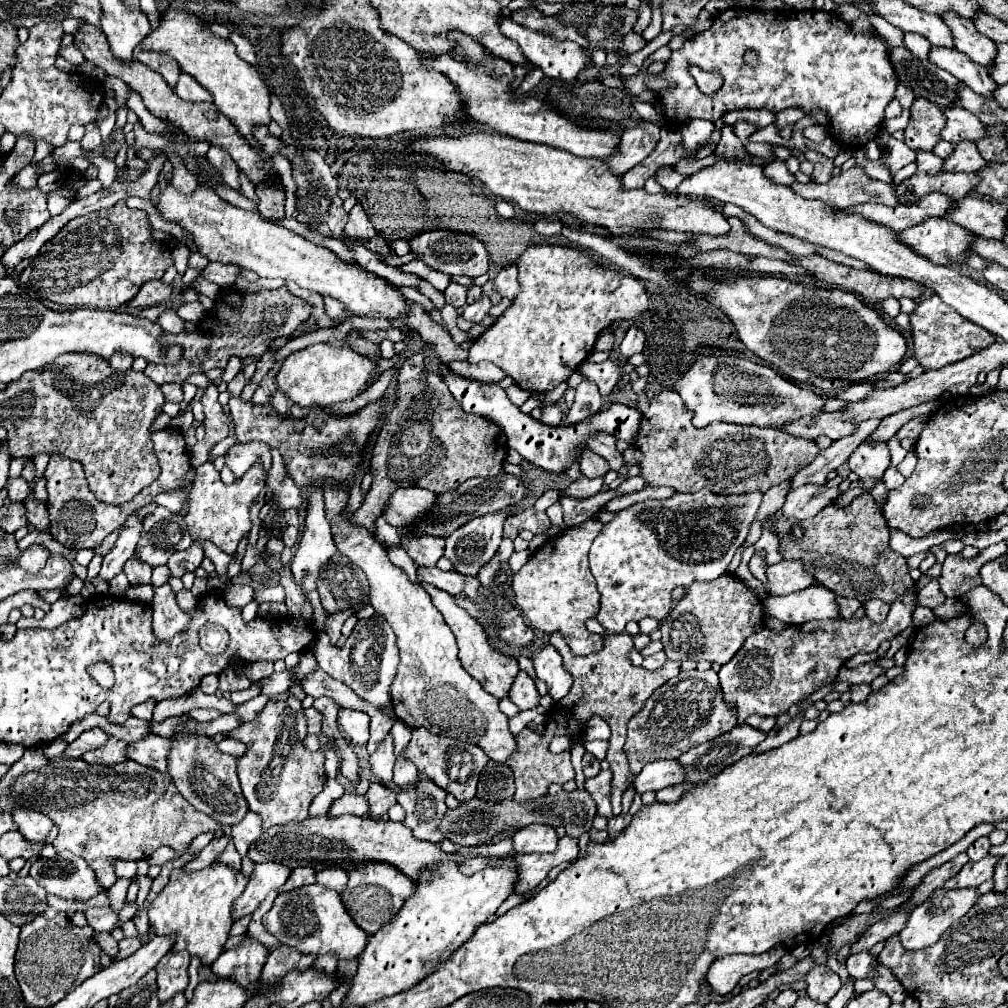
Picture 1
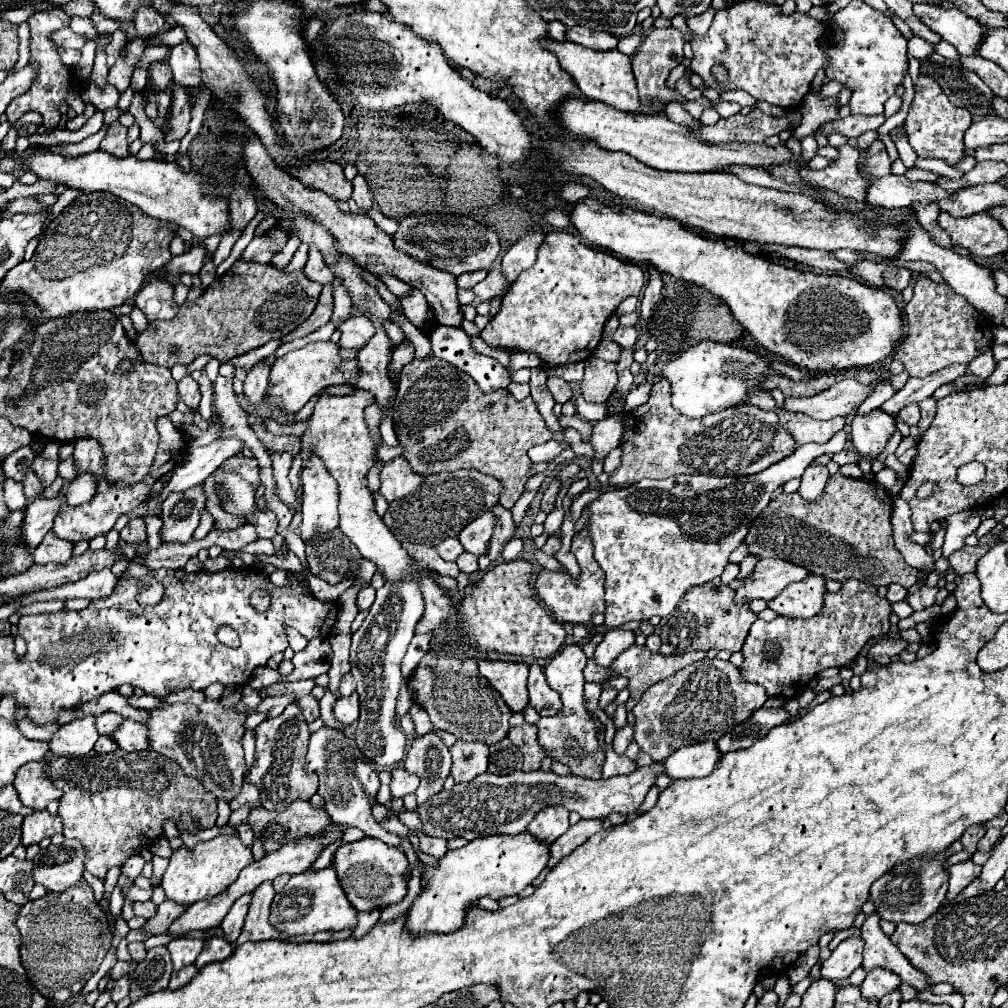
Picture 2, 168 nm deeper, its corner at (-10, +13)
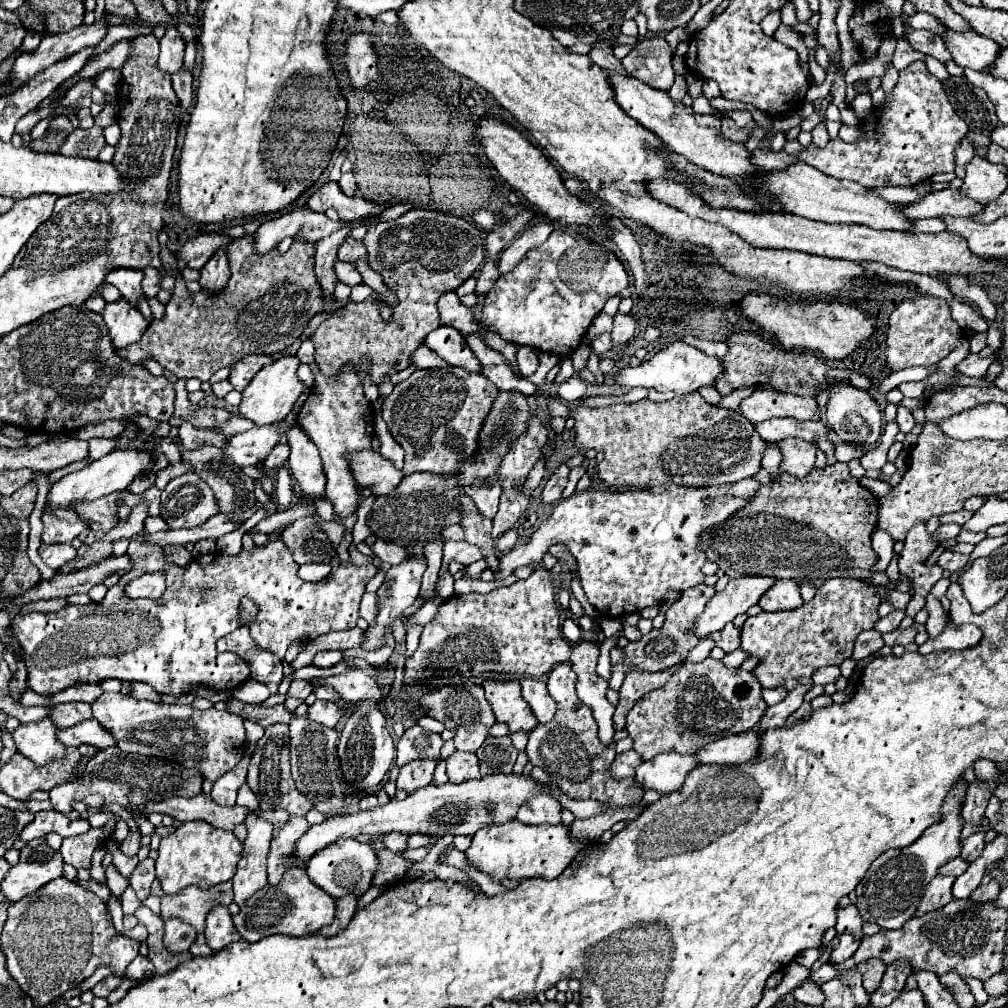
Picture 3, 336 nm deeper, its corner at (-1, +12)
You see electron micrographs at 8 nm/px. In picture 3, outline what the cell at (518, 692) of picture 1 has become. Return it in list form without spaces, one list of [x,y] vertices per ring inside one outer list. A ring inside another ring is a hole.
[[[523,677],[521,679],[521,689],[523,689],[523,699],[533,709],[533,715],[537,717],[537,721],[539,723],[549,723],[555,715],[555,701],[547,693],[545,681]]]

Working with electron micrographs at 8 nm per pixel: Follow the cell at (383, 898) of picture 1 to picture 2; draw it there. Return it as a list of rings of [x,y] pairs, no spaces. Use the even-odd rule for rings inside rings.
[[[362,838],[352,844],[342,844],[334,858],[332,866],[336,870],[338,882],[344,888],[350,904],[358,912],[370,912],[374,908],[386,908],[392,902],[400,902],[406,896],[406,870],[408,860],[400,848],[392,848],[376,838]]]

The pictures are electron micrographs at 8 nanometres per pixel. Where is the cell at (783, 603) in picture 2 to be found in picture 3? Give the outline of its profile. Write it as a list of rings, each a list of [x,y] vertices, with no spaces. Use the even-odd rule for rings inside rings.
[[[795,579],[777,581],[765,595],[759,599],[763,611],[791,611],[803,605],[799,583]]]

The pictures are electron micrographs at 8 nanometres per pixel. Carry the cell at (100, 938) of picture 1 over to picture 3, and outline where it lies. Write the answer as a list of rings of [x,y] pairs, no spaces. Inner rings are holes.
[[[137,955],[137,957],[129,963],[129,967],[127,967],[127,971],[125,971],[125,975],[127,975],[129,979],[141,979],[145,973],[155,973],[155,967],[153,967],[151,959],[149,959],[149,957],[143,957],[143,955]]]

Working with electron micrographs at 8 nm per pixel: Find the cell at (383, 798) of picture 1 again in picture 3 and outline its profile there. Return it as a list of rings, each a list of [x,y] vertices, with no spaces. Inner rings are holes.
[[[417,759],[409,765],[401,767],[401,773],[395,781],[397,789],[403,789],[407,793],[415,791],[415,787],[425,787],[433,781],[433,771],[437,767],[439,761],[425,761],[425,759]]]

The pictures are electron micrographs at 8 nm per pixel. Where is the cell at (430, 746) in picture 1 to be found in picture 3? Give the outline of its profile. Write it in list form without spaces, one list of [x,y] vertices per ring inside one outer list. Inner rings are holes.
[[[455,751],[451,757],[445,759],[447,763],[447,777],[451,783],[463,783],[469,779],[479,779],[479,761],[475,753]]]

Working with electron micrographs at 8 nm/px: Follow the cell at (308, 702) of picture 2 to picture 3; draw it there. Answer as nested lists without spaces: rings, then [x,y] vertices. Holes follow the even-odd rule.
[[[231,699],[229,711],[235,711],[235,713],[243,715],[243,719],[257,721],[261,727],[269,727],[269,725],[273,725],[277,721],[289,723],[293,717],[293,713],[287,711],[284,704],[264,707],[258,704],[243,704],[241,701],[237,701],[237,699]]]

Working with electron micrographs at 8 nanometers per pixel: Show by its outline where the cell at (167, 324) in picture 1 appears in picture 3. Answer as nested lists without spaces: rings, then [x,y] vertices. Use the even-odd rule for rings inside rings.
[[[119,269],[119,271],[111,271],[111,275],[107,275],[107,283],[115,285],[131,307],[139,307],[139,299],[145,297],[145,293],[141,289],[141,281],[143,281],[143,271]]]

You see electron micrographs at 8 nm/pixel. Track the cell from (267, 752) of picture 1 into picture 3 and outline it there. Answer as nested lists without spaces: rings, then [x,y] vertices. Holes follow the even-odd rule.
[[[275,723],[265,729],[265,735],[257,741],[257,747],[251,755],[251,765],[249,765],[249,775],[247,783],[255,797],[259,799],[259,809],[285,809],[291,815],[303,817],[311,809],[311,801],[295,787],[295,779],[291,777],[291,763],[289,763],[289,725],[287,723]],[[267,745],[267,749],[265,749]],[[271,753],[271,759],[265,755]]]

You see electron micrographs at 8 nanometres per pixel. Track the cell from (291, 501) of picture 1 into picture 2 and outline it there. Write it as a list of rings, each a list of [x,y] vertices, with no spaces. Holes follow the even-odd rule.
[[[338,283],[333,285],[334,307],[331,321],[335,325],[340,325],[349,318],[352,302],[348,295],[349,293],[343,285]]]

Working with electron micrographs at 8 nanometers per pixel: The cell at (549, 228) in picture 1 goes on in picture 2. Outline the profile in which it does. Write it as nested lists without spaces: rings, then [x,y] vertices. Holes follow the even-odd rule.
[[[568,182],[564,188],[562,188],[562,194],[560,194],[560,198],[564,200],[564,202],[578,202],[578,200],[582,200],[582,198],[586,198],[588,196],[588,192],[590,192],[590,188],[586,186],[586,184],[582,184],[582,182]]]

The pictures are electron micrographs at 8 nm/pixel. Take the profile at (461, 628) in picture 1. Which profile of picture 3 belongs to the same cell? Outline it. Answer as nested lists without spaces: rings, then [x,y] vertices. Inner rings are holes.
[[[483,681],[485,697],[493,707],[497,721],[507,723],[511,731],[525,729],[531,731],[537,727],[535,715],[531,715],[531,707],[521,697],[519,681]]]

